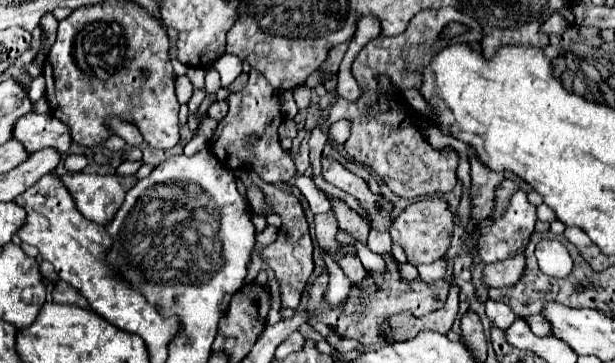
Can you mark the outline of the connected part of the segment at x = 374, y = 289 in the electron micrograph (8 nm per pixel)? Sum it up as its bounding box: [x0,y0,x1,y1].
[306,253,450,347]

